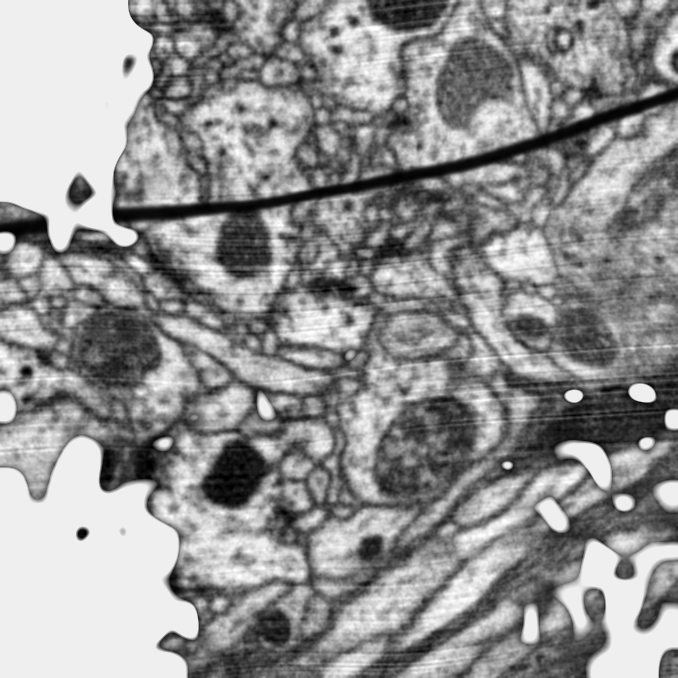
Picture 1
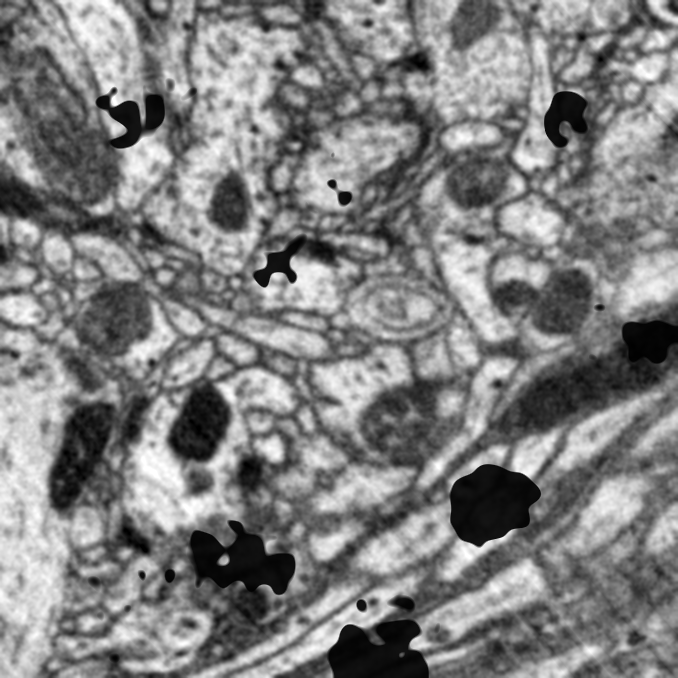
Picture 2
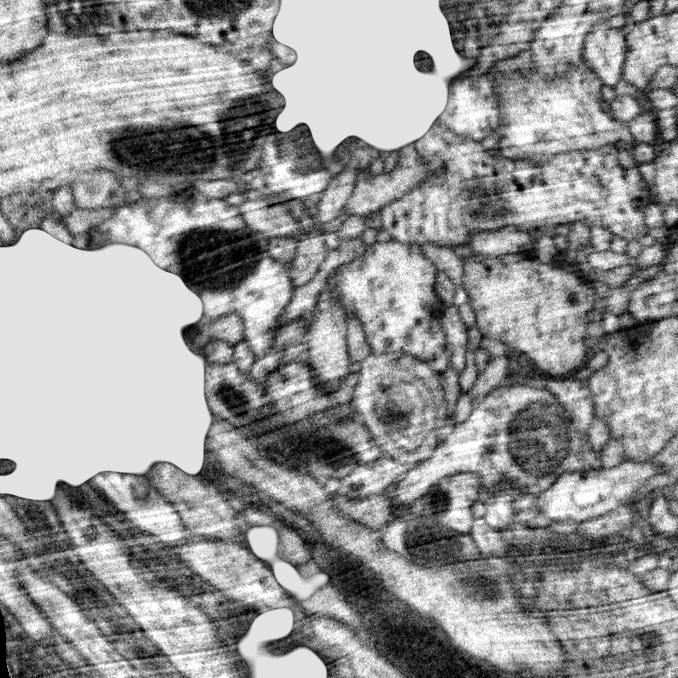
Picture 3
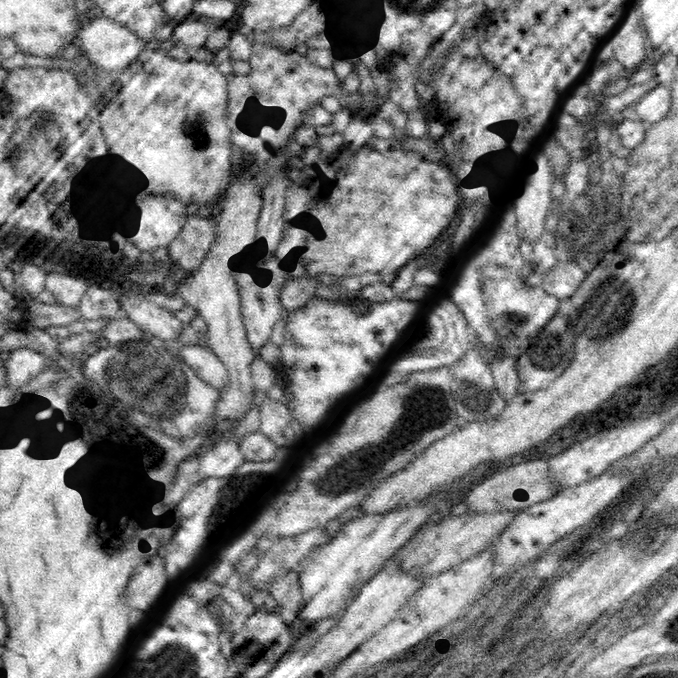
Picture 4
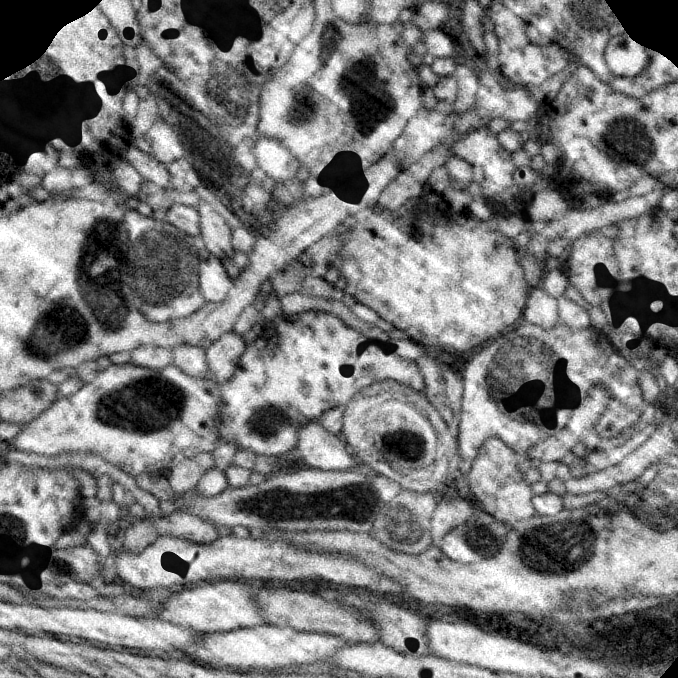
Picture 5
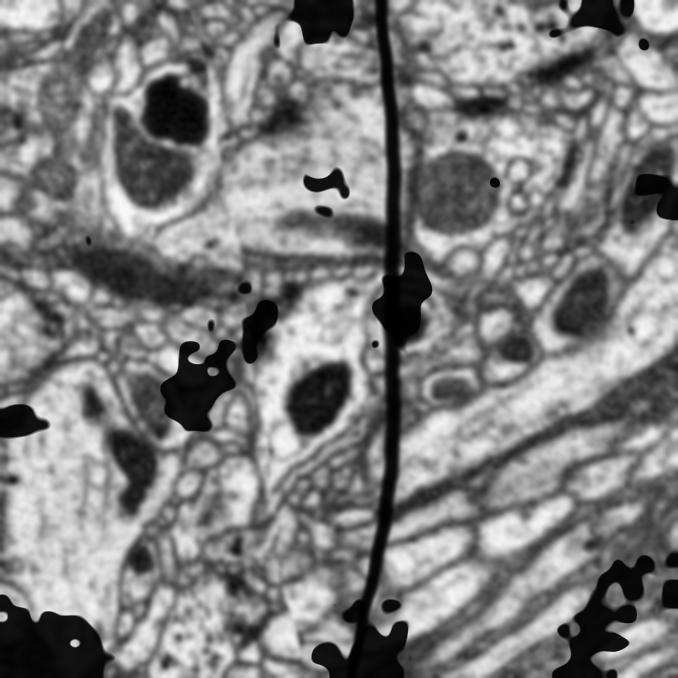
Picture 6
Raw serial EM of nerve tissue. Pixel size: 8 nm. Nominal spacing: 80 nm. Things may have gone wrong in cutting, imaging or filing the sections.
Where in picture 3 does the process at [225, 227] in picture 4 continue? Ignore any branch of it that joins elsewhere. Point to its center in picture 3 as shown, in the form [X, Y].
[373, 192]

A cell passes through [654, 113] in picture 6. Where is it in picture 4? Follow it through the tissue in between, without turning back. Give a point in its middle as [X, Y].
[652, 107]

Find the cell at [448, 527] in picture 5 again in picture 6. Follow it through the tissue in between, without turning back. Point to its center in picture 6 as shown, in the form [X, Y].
[494, 322]

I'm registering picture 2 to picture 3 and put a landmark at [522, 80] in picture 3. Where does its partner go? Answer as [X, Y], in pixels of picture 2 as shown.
[123, 81]

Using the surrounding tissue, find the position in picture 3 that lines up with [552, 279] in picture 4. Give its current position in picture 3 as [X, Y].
[489, 531]

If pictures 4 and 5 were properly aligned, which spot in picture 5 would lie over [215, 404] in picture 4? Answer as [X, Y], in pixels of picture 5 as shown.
[195, 313]

